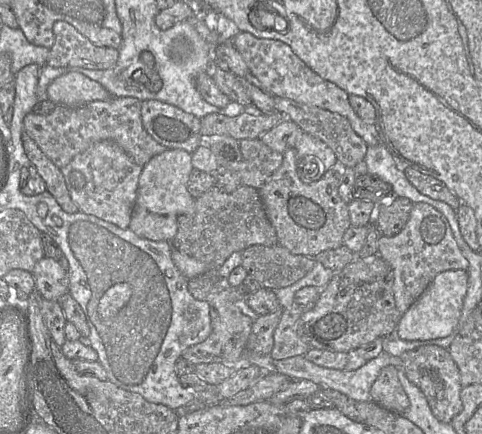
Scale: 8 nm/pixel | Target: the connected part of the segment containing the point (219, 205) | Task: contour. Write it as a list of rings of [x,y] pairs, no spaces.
[[[214,185],[197,197],[194,214],[178,217],[178,231],[171,241],[173,248],[205,263],[209,269],[218,269],[234,252],[242,252],[253,245],[274,246],[277,243],[276,231],[266,216],[258,190],[245,185],[239,186],[231,193],[225,193]]]

